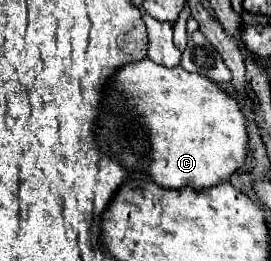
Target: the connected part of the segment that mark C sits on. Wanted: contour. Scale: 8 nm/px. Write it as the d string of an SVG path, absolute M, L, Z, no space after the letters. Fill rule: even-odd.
M149 58L123 66L107 90L99 144L117 154L127 168L145 172L165 188L209 188L237 172L249 154L245 116L227 90L181 66L167 68ZM131 118L149 132L151 152L139 158L127 146L123 128Z

